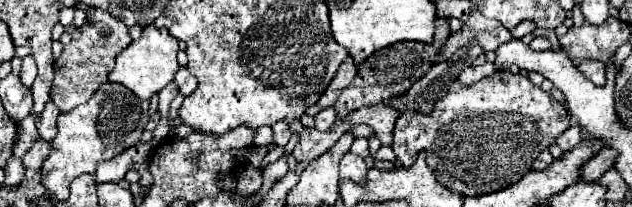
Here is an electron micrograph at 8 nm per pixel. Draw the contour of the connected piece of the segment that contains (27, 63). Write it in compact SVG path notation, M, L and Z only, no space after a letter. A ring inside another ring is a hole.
M28 55L28 57L24 57L24 59L22 59L20 81L22 81L26 87L30 87L30 85L34 83L34 79L36 79L36 63L34 63L34 59Z

